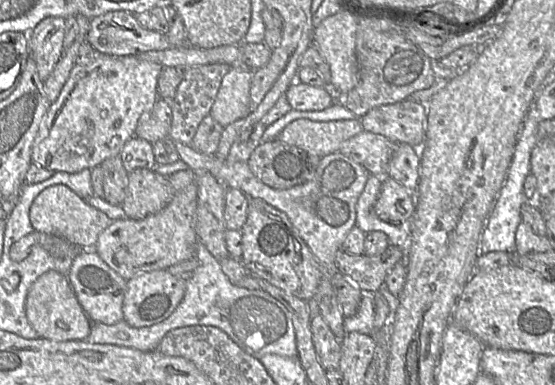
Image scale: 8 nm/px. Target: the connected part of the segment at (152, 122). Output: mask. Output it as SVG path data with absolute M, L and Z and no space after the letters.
M158 98L151 110L139 121L135 136L151 144L169 136L172 109L169 101Z

